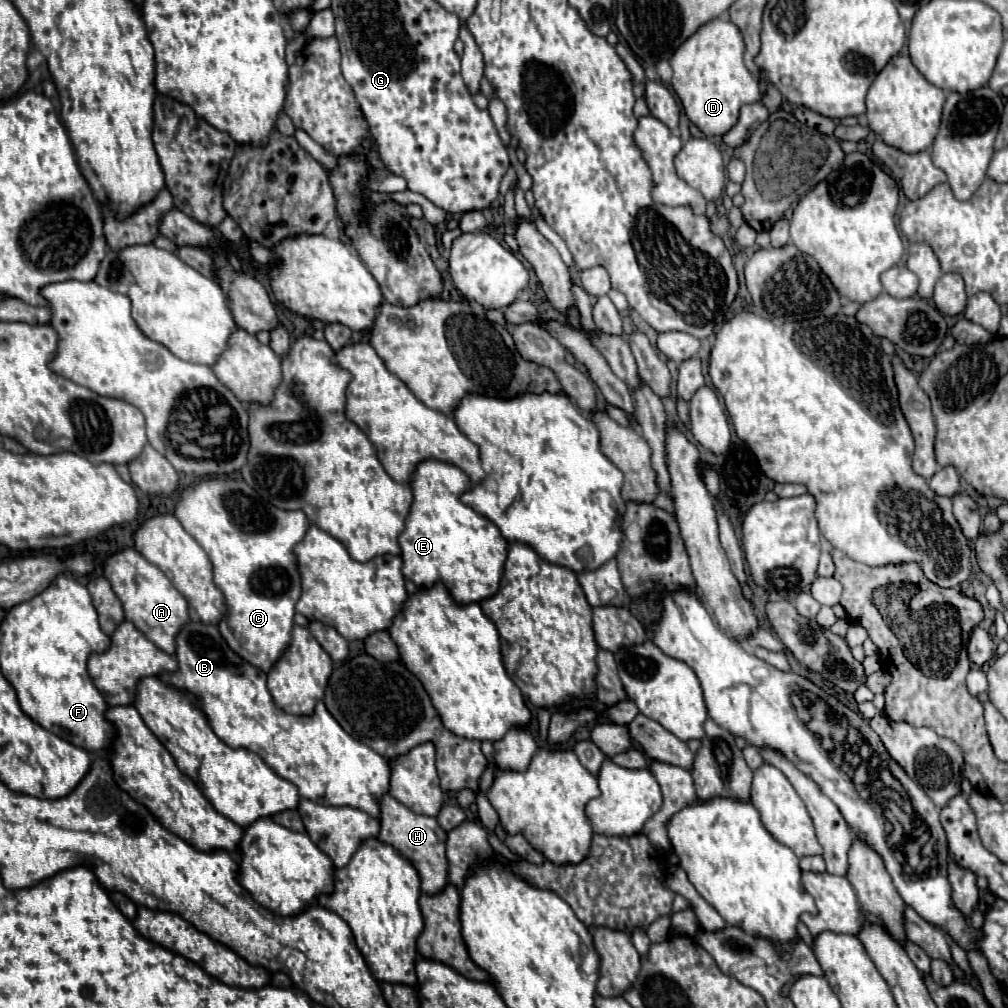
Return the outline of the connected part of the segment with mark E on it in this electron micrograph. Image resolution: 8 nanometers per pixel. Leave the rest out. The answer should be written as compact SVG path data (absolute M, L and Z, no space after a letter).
M424 459L416 465L410 487L414 493L404 531L398 537L402 555L402 573L418 587L430 587L436 581L450 589L458 603L478 603L498 591L508 553L508 541L502 539L498 527L464 505L458 497L470 487L470 479L456 465Z

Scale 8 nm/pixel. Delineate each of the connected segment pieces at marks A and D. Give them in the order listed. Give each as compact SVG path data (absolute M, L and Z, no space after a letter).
M124 547L122 551L104 559L104 577L110 581L112 591L118 595L124 617L134 623L138 631L150 637L150 641L154 641L160 649L166 649L166 653L174 655L174 637L178 629L188 621L188 603L172 587L168 577L132 547Z
M714 19L702 25L692 37L688 37L678 53L670 59L672 65L672 89L682 101L686 117L706 135L722 137L736 121L742 105L756 103L760 99L758 81L744 65L744 41L738 27L724 19Z

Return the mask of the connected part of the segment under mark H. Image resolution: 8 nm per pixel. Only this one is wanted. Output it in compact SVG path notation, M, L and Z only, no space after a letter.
M384 793L380 799L380 833L378 839L390 847L394 847L402 857L406 857L418 871L422 891L428 895L434 895L442 891L448 881L446 881L446 831L434 821L434 817L428 815L418 815L410 811L406 805Z

